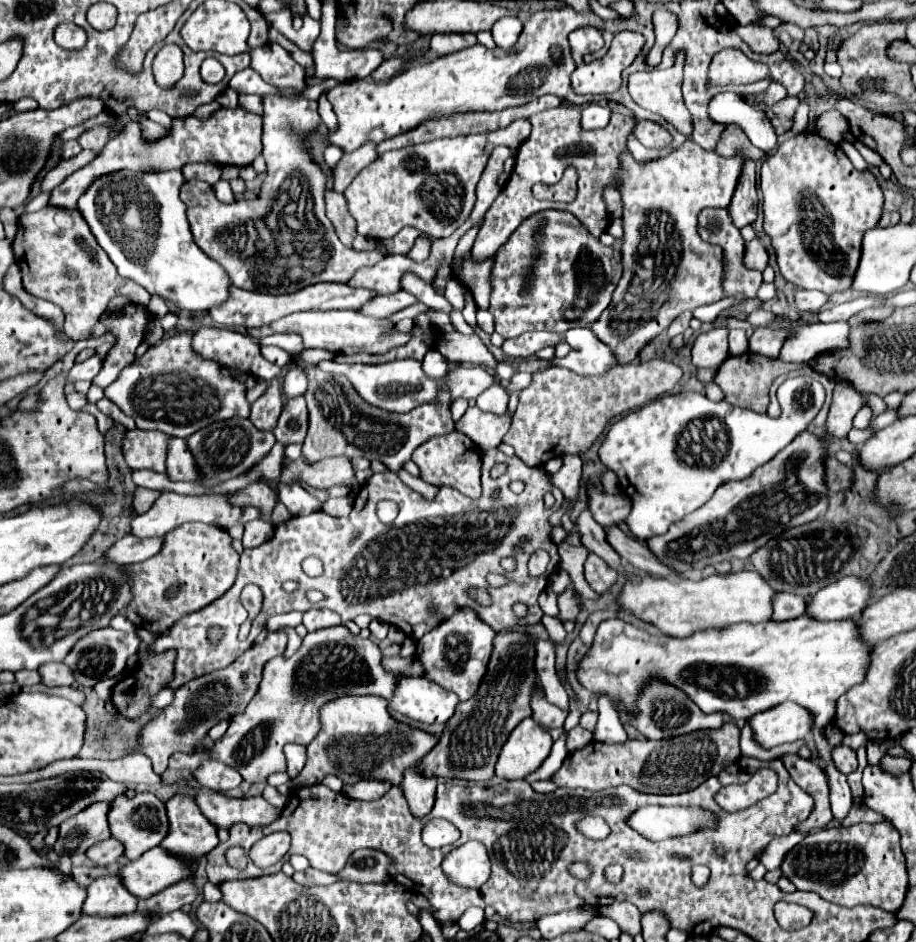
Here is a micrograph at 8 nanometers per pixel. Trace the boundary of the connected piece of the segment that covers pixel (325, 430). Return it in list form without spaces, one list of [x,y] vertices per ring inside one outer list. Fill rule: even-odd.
[[[311,367],[307,371],[309,377],[309,433],[303,443],[303,459],[305,463],[317,463],[325,457],[365,457],[365,459],[379,459],[385,463],[391,471],[399,471],[401,465],[411,457],[411,453],[427,443],[433,437],[447,435],[455,431],[455,421],[451,419],[451,411],[447,407],[447,391],[441,391],[439,395],[439,407],[433,403],[425,403],[423,407],[417,407],[411,413],[389,413],[385,409],[369,405],[361,395],[355,391],[355,387],[349,383],[343,375],[329,377],[321,373],[317,367]],[[329,381],[329,393],[315,393],[319,387]]]

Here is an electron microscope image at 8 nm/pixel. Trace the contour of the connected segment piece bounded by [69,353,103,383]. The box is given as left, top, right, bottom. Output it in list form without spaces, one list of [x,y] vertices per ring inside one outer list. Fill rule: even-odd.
[[[95,353],[93,357],[85,359],[83,363],[75,363],[75,367],[73,367],[71,373],[69,373],[69,381],[71,381],[71,383],[73,383],[75,379],[87,379],[87,381],[93,381],[95,375],[99,373],[101,365],[103,365],[103,359],[99,357],[99,353]]]

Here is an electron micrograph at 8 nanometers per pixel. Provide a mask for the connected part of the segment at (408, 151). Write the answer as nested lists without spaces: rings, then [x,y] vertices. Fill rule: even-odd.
[[[517,119],[507,128],[489,133],[435,139],[385,151],[371,167],[363,169],[355,177],[355,183],[351,183],[343,193],[349,213],[357,221],[357,233],[375,239],[389,239],[405,225],[413,225],[425,235],[437,239],[449,237],[467,221],[475,205],[475,185],[495,149],[494,137],[510,137],[510,148],[517,149],[529,133],[529,119]]]

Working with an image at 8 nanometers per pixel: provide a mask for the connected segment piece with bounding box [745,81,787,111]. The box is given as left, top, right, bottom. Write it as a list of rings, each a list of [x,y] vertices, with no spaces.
[[[773,81],[765,93],[755,95],[755,97],[745,97],[745,99],[747,99],[747,103],[749,103],[751,107],[767,111],[767,109],[769,109],[769,107],[773,107],[777,101],[781,101],[785,95],[787,95],[785,87],[783,87],[781,83],[777,83],[777,81]]]

